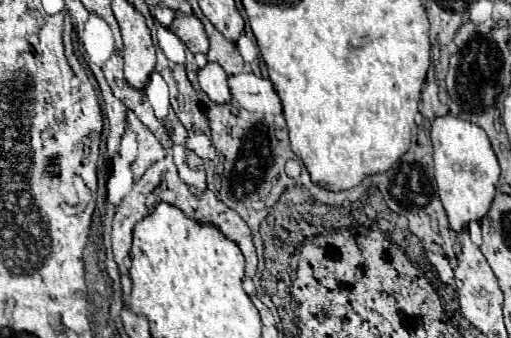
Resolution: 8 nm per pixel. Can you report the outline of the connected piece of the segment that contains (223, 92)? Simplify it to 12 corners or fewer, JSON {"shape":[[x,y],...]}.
{"shape":[[219,63],[199,69],[199,85],[215,103],[229,103],[227,75]]}

